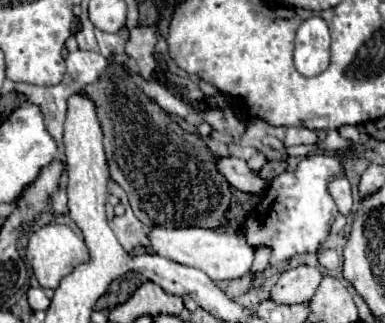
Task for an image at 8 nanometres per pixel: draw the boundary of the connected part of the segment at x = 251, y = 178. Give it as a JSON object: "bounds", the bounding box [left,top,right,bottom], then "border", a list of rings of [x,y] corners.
{"bounds":[216,157,268,193],"border":[[[218,157],[216,159],[216,169],[228,179],[230,185],[244,193],[258,193],[264,187],[268,187],[268,181],[260,179],[258,173],[252,173],[246,165],[244,159],[236,157]]]}

